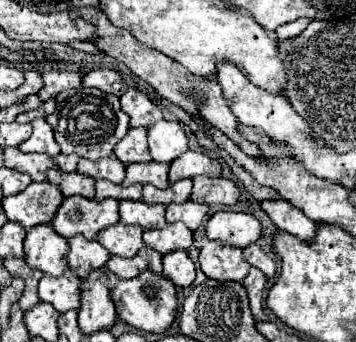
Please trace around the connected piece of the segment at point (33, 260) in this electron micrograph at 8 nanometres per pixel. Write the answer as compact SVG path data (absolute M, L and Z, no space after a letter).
M39 224L27 230L25 236L25 260L31 268L45 274L59 276L67 268L63 256L67 252L67 240L61 238L49 224Z

